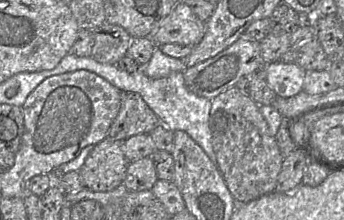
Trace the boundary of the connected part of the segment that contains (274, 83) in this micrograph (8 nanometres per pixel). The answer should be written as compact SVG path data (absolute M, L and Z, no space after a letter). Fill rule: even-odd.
M276 61L264 65L264 78L279 97L292 97L303 91L306 71L296 63Z

